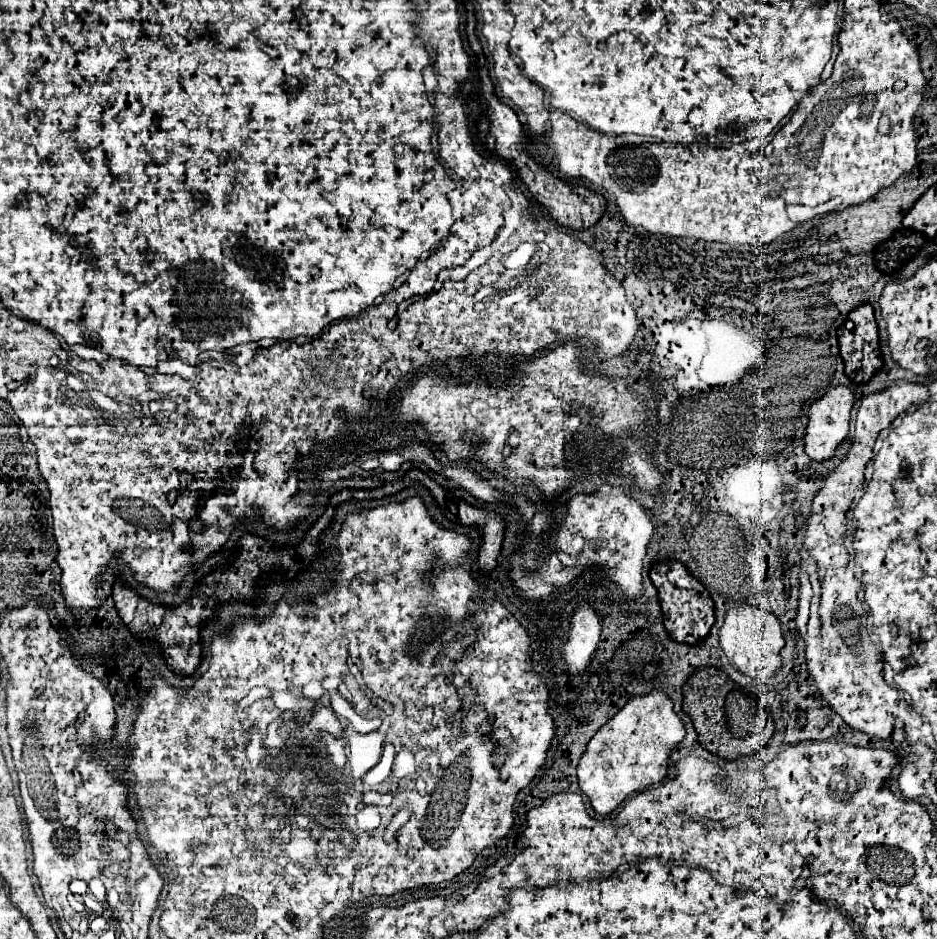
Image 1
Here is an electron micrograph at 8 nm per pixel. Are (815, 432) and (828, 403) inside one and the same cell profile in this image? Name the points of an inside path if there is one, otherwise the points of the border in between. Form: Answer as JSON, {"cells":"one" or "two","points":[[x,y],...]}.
{"cells":"one","points":[[819,417]]}

